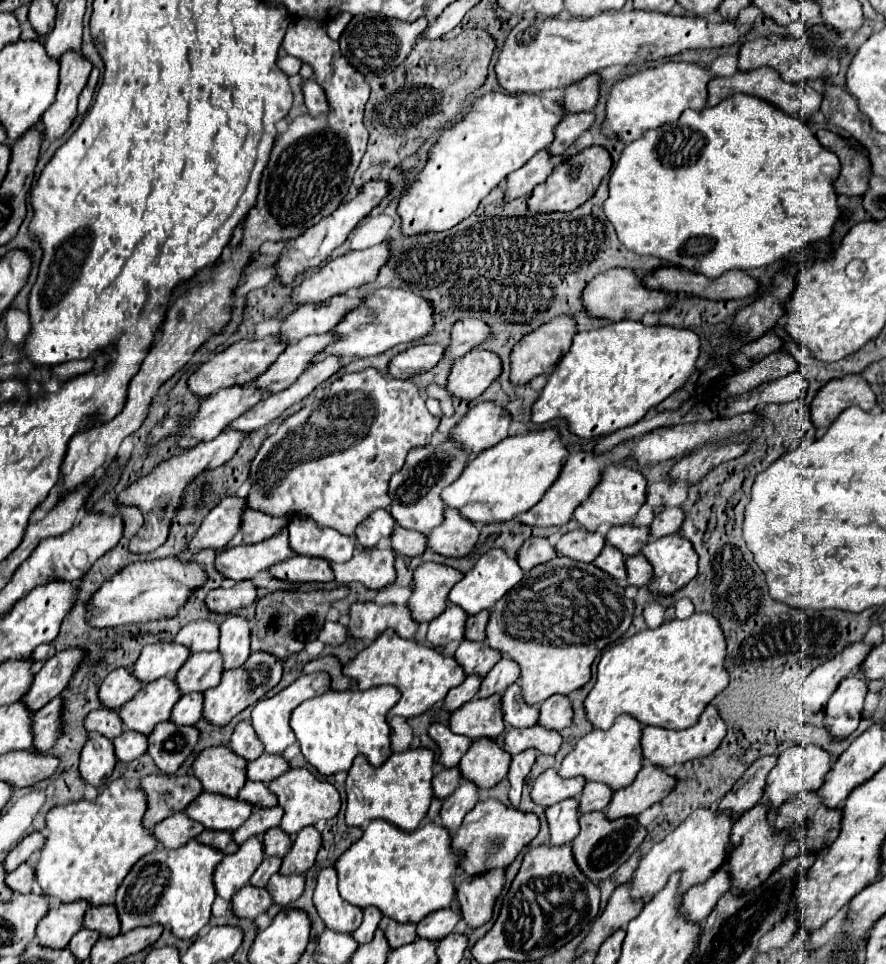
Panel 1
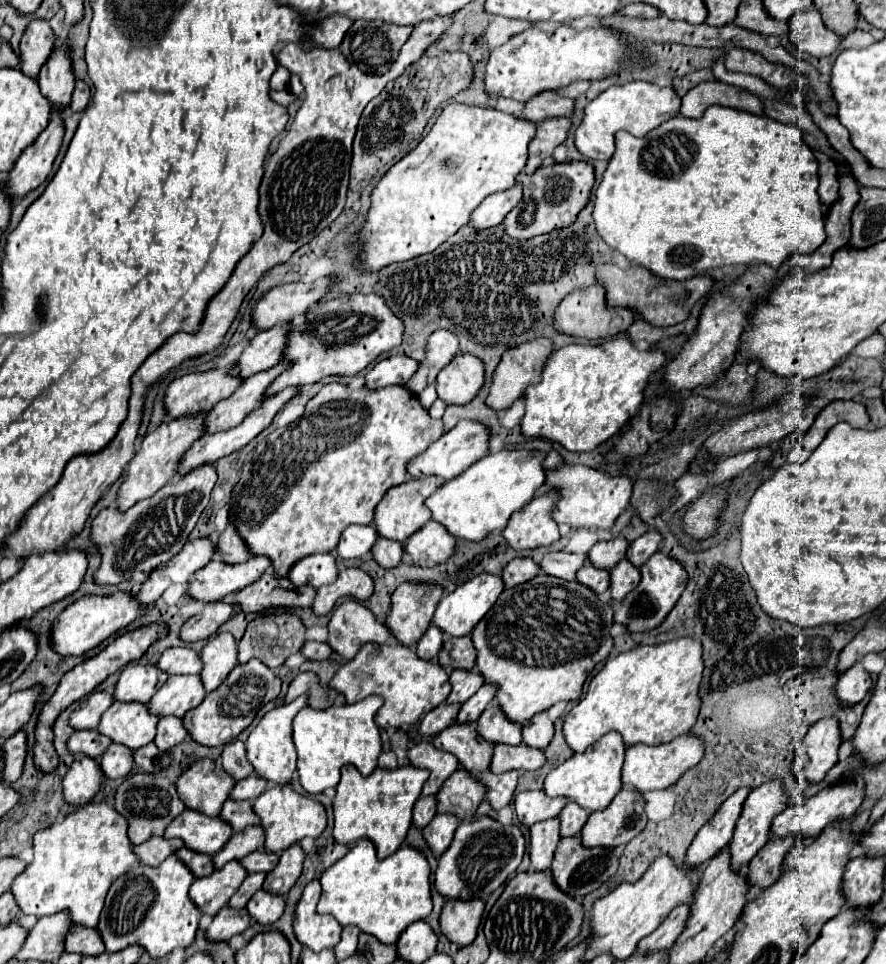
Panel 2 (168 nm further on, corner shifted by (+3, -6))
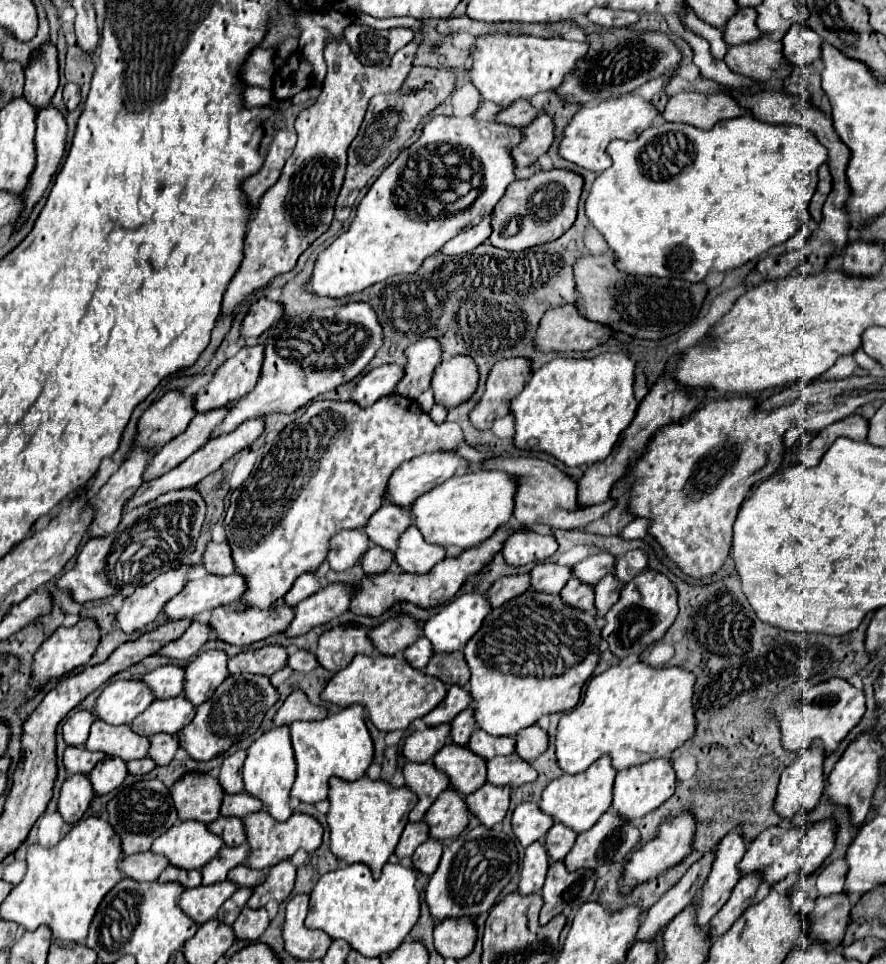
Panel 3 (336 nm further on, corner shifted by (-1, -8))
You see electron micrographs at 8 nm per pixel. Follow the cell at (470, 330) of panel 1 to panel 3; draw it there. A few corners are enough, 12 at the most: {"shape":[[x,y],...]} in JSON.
{"shape":[[417,340],[407,350],[397,394],[417,400],[441,364],[439,340]]}

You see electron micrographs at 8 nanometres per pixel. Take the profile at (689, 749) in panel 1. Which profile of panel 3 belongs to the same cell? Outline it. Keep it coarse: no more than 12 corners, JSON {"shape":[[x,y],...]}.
{"shape":[[669,758],[617,772],[613,810],[637,820],[675,792]]}

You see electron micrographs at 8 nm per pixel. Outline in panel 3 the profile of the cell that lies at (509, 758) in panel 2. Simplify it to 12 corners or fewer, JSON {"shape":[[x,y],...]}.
{"shape":[[517,754],[487,762],[495,786],[521,786],[537,780],[531,762]]}

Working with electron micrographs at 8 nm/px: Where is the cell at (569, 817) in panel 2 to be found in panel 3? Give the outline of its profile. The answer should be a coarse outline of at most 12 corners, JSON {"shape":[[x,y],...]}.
{"shape":[[553,824],[545,844],[551,860],[563,860],[577,832]]}

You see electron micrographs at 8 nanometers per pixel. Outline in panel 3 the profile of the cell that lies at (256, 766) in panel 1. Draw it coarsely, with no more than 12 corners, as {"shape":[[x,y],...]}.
{"shape":[[249,792],[227,794],[221,814],[245,818],[263,810]]}

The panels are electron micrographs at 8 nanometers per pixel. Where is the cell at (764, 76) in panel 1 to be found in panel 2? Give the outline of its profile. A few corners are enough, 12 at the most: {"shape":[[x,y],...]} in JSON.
{"shape":[[701,82],[681,98],[681,116],[713,106],[763,114],[761,100],[723,82]]}

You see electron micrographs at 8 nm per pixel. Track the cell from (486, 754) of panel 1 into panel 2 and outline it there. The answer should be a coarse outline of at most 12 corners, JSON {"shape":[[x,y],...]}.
{"shape":[[459,768],[435,798],[437,812],[459,822],[485,798],[481,782]]}

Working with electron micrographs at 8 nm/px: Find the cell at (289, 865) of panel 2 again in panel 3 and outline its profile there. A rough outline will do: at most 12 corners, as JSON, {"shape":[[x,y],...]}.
{"shape":[[283,860],[269,870],[247,906],[283,902],[295,884],[295,866]]}

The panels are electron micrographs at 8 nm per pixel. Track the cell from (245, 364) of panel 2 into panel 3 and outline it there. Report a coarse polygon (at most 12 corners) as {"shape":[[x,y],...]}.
{"shape":[[263,344],[243,346],[197,392],[195,410],[249,394],[261,374]]}

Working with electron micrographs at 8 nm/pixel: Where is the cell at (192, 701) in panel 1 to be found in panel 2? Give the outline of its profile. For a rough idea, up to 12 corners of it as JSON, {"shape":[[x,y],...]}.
{"shape":[[161,718],[155,746],[167,752],[185,736],[181,718]]}

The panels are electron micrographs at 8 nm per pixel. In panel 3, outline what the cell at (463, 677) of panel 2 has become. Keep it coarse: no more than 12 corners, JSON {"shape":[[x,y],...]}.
{"shape":[[453,684],[427,726],[451,722],[469,704],[467,690]]}

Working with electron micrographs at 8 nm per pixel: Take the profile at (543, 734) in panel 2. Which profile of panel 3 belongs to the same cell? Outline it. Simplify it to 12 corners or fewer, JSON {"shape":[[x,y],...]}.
{"shape":[[539,724],[515,736],[523,760],[535,760],[549,746],[549,734]]}

